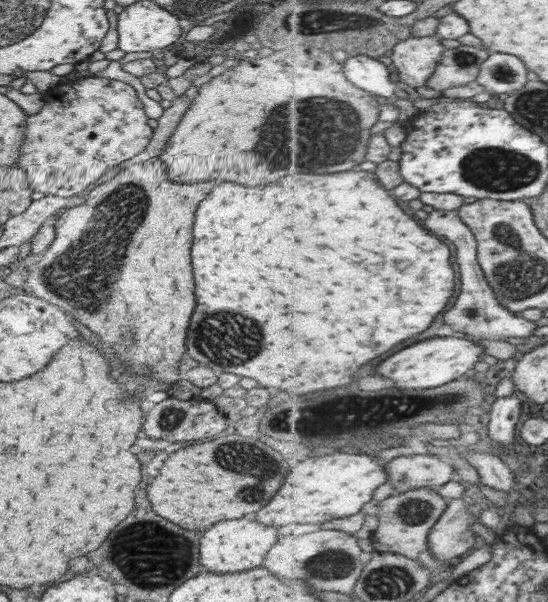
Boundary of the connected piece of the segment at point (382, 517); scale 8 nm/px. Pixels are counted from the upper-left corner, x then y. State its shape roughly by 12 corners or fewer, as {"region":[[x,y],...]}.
{"region":[[436,488],[381,500],[374,551],[440,574],[429,532],[448,503]]}

